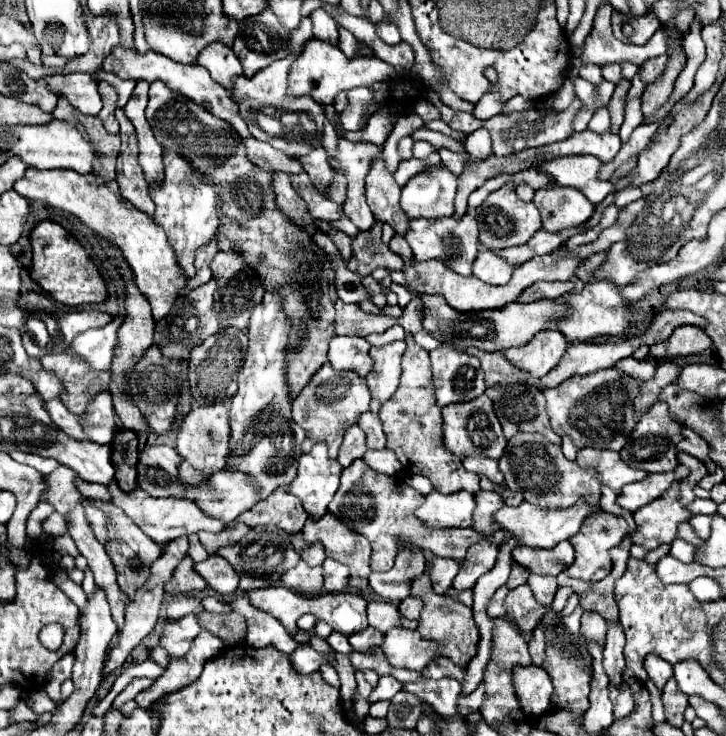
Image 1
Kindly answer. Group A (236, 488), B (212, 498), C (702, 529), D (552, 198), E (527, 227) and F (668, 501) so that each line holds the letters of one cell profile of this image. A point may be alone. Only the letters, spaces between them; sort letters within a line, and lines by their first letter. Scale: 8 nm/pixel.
A B
C
D
E
F

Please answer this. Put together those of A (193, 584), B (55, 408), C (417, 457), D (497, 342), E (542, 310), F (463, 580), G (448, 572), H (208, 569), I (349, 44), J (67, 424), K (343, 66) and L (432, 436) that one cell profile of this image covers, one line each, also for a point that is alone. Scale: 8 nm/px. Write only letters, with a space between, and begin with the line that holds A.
A
B J
C L
D E
F
G
H
I
K

